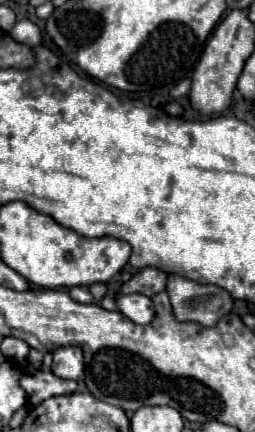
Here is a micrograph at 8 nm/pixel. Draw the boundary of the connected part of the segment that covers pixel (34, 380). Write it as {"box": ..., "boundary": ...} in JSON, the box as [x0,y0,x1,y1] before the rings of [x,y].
{"box":[21,371,77,405],"boundary":[[[35,371],[21,379],[21,387],[29,393],[31,405],[39,405],[55,395],[69,395],[77,389],[77,381],[65,381],[51,371]]]}

